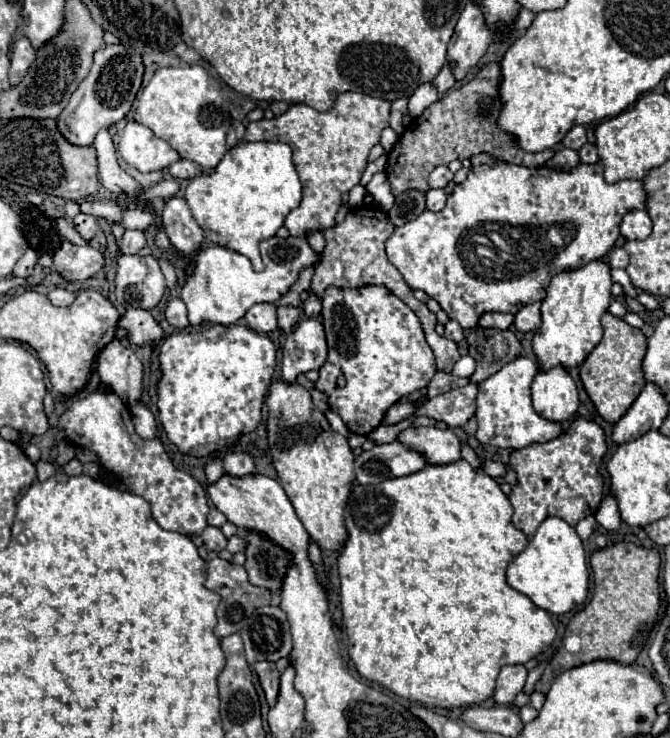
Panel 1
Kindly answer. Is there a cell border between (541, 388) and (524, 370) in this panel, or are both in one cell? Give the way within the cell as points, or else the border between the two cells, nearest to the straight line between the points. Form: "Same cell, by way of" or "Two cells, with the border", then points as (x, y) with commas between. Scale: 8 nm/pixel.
Two cells, with the border (539, 368), (538, 374), (534, 377), (531, 386), (534, 411), (550, 421), (561, 422)

